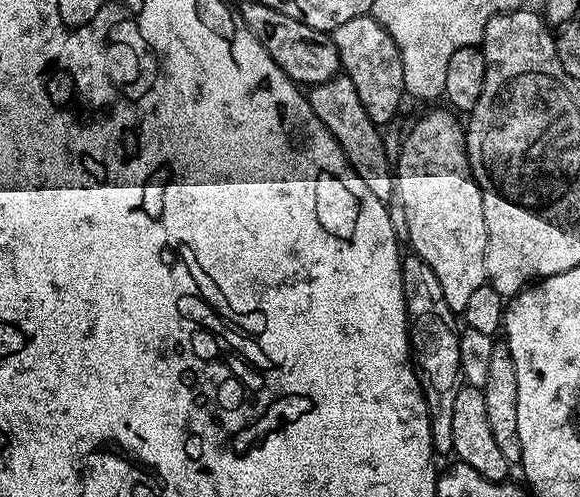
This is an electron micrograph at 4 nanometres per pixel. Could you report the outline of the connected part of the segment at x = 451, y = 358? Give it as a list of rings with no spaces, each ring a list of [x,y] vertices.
[[[416,255],[402,257],[402,286],[406,300],[406,315],[410,326],[410,347],[412,360],[416,366],[419,381],[422,382],[422,394],[430,412],[430,430],[435,454],[453,454],[452,439],[452,403],[456,399],[456,391],[463,384],[460,367],[459,330],[454,330],[452,314],[444,299],[444,291],[440,291],[440,279],[436,279],[436,271],[424,263]]]

